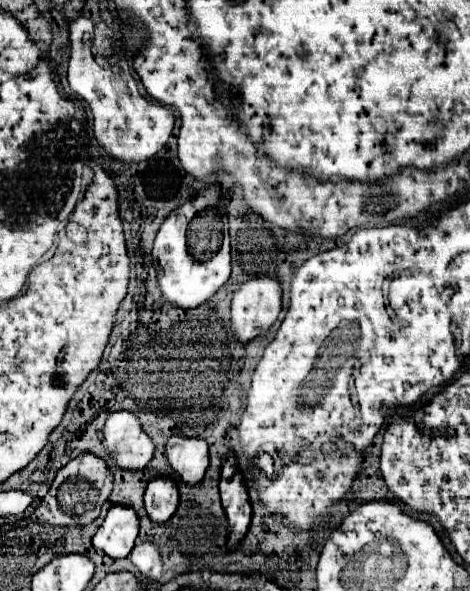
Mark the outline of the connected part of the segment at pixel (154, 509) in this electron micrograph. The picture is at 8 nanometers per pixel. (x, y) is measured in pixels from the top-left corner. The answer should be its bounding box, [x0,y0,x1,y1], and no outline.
[144,476,180,522]

